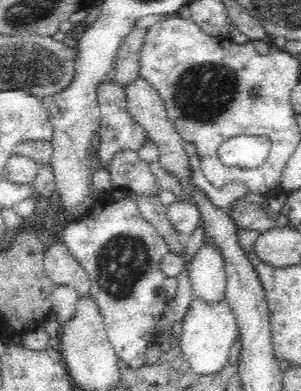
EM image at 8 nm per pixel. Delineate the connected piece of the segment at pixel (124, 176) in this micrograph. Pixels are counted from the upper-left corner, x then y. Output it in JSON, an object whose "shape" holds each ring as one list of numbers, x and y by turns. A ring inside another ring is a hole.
{"shape":[[130,148,118,150,112,158,110,166,112,188,114,190,130,190,134,194,148,194,148,192,162,192,158,186,156,174,150,170,150,164,140,158,140,152]]}

